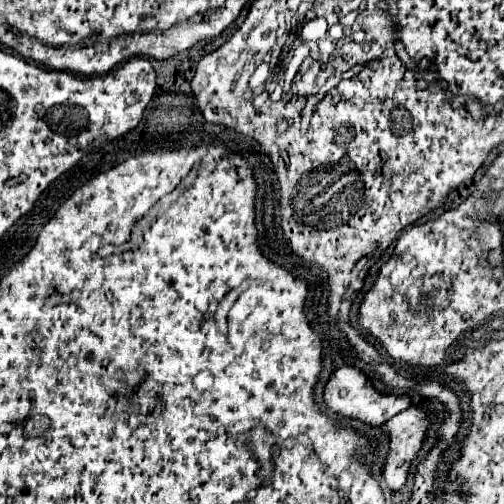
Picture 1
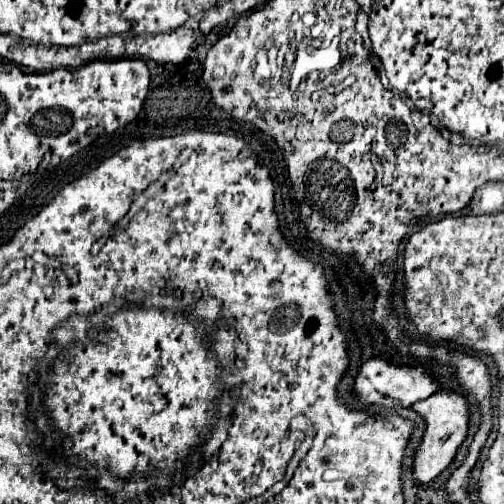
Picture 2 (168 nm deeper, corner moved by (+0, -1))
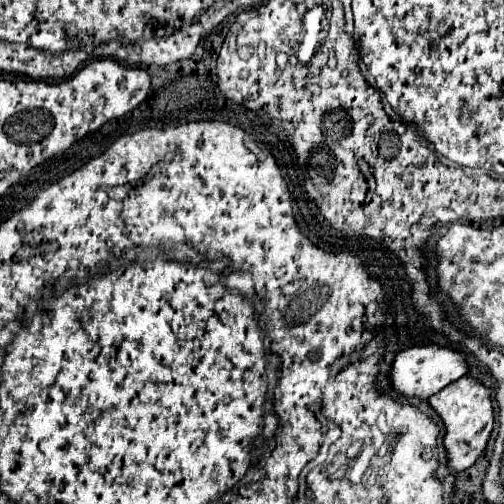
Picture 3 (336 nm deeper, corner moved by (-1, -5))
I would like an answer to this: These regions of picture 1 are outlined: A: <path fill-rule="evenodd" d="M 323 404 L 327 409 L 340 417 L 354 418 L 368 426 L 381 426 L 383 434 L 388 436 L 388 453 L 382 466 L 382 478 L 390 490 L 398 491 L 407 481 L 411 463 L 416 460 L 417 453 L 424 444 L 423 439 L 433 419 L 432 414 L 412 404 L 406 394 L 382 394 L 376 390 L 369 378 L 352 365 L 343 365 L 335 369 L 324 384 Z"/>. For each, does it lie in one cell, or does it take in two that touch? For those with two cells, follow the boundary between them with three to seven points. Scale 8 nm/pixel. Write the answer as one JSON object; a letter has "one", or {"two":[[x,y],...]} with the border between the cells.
{"A":{"two":[[412,404],[393,415],[381,426]]}}

